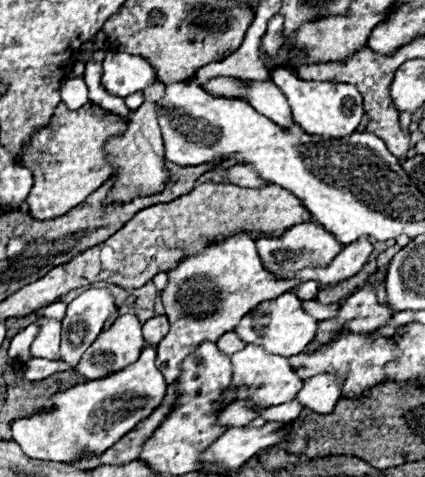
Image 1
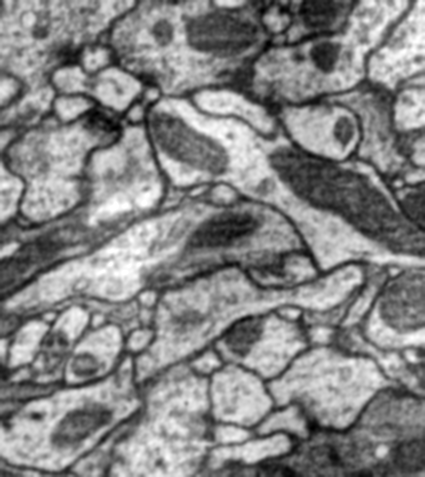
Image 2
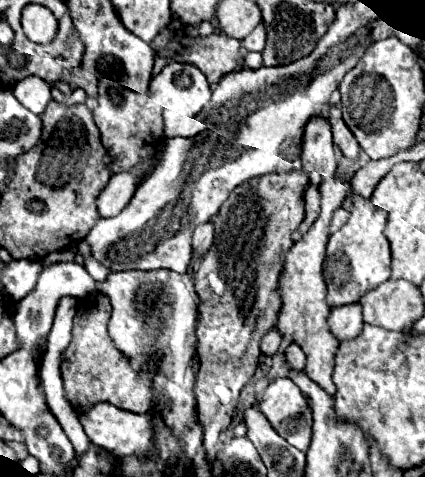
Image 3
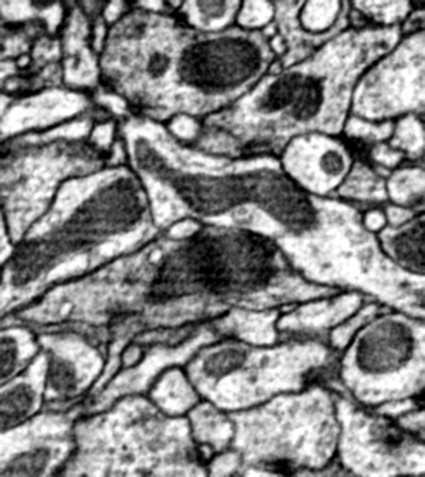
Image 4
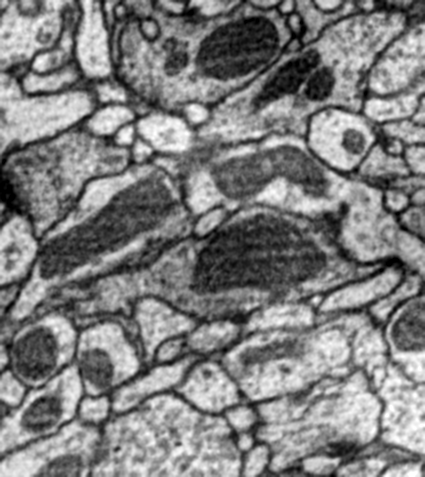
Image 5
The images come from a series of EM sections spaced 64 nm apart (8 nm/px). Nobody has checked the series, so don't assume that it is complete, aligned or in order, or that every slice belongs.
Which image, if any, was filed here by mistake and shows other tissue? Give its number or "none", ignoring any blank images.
none

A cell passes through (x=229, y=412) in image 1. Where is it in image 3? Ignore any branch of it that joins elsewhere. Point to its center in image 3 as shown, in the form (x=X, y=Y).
(x=424, y=325)

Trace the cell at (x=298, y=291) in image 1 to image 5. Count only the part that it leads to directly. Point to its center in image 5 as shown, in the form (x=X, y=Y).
(x=273, y=317)

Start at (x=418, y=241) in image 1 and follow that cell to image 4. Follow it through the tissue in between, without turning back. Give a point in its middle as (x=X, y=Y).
(x=396, y=356)

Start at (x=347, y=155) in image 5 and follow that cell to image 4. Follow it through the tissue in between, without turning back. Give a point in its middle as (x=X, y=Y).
(x=319, y=163)

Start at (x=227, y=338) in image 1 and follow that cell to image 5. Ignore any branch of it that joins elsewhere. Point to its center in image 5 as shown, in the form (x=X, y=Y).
(x=208, y=389)

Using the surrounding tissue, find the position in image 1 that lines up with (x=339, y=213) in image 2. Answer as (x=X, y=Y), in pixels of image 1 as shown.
(x=349, y=187)

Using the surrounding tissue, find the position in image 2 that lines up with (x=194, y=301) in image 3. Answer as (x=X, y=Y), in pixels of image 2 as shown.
(x=152, y=217)

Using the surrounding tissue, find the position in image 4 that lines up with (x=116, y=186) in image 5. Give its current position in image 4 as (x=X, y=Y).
(x=86, y=190)

